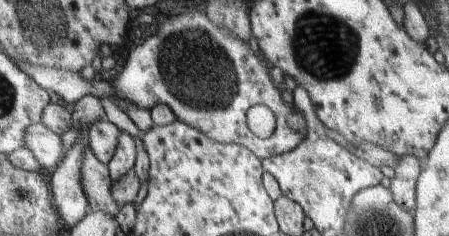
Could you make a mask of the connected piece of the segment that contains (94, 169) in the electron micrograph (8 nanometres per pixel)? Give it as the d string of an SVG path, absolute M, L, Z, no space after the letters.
M87 147L85 151L81 177L83 177L81 185L91 205L90 211L105 211L105 213L116 216L120 207L111 193L114 179L110 173L110 167L106 163L101 163L90 147Z

